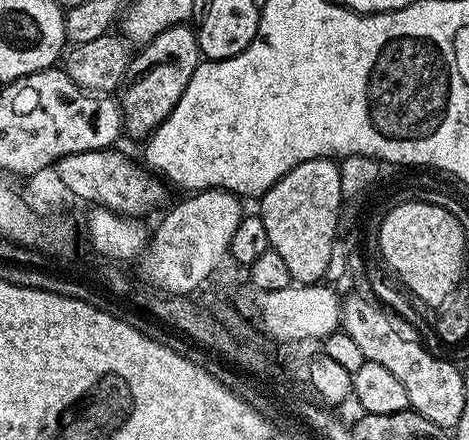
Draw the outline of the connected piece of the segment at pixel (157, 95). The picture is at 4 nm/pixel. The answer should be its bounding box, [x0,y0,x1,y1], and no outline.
[118,24,202,140]

